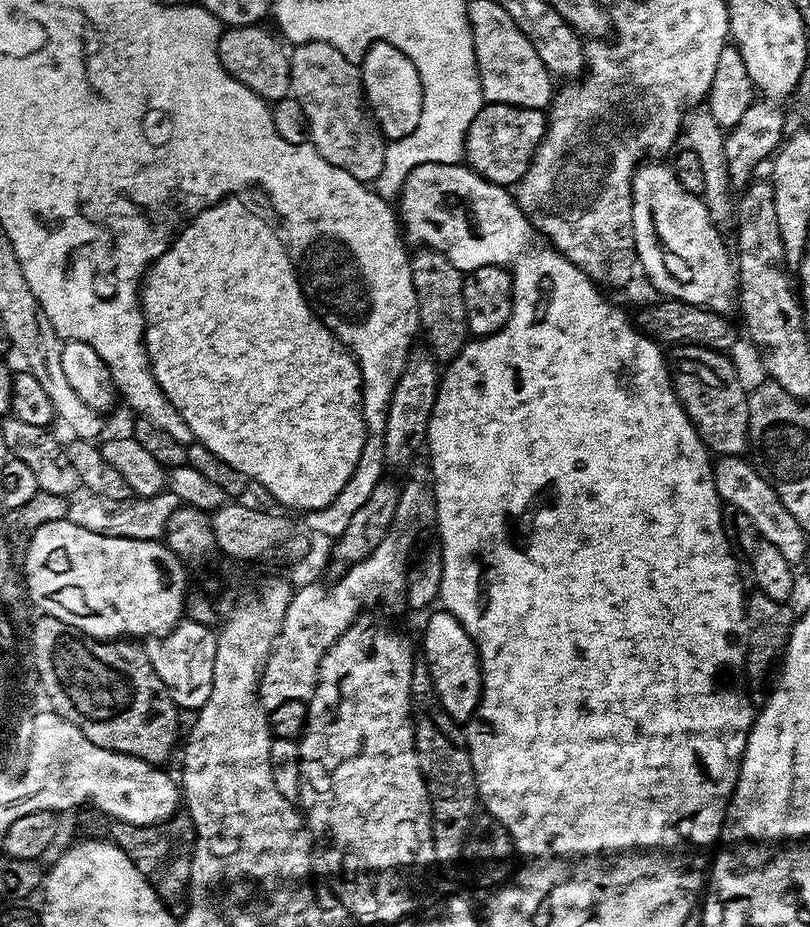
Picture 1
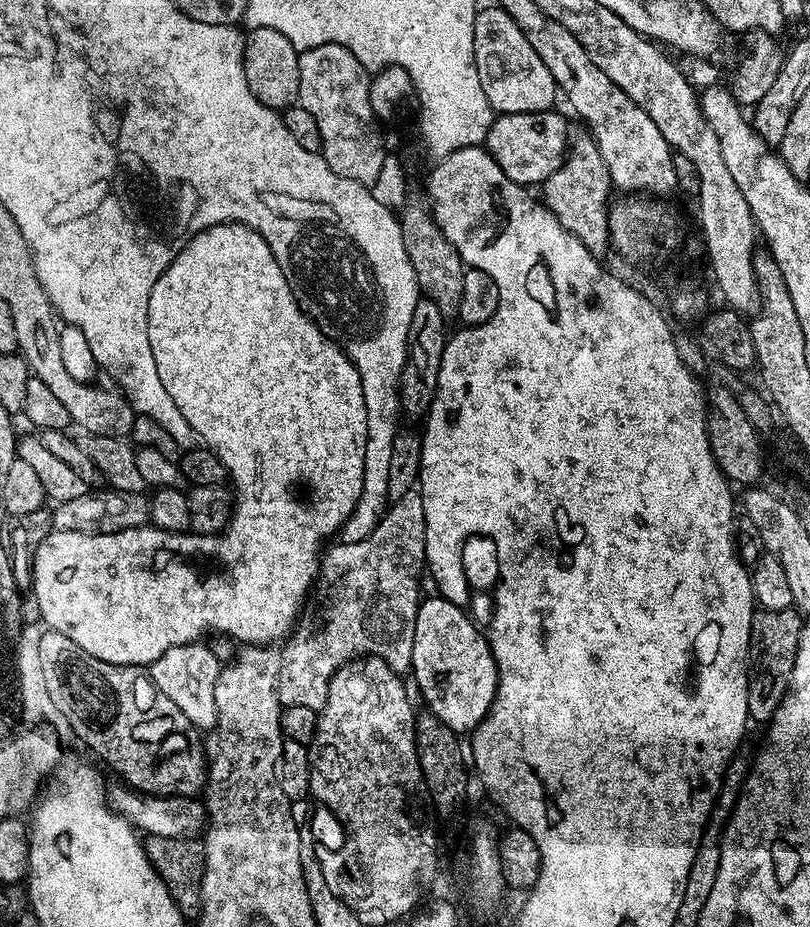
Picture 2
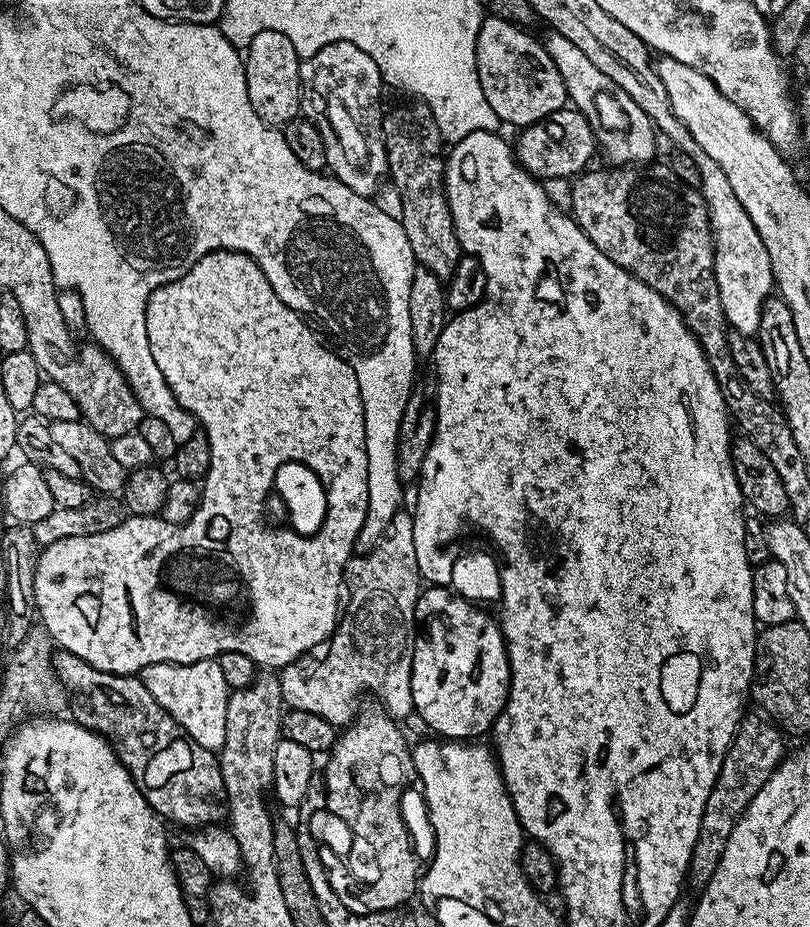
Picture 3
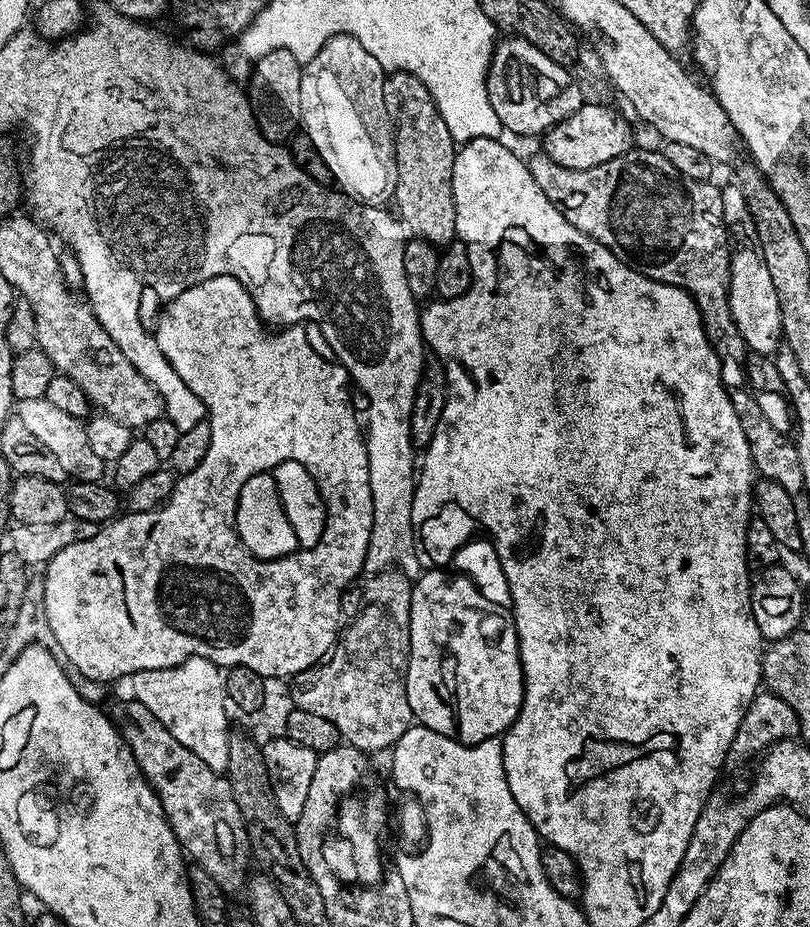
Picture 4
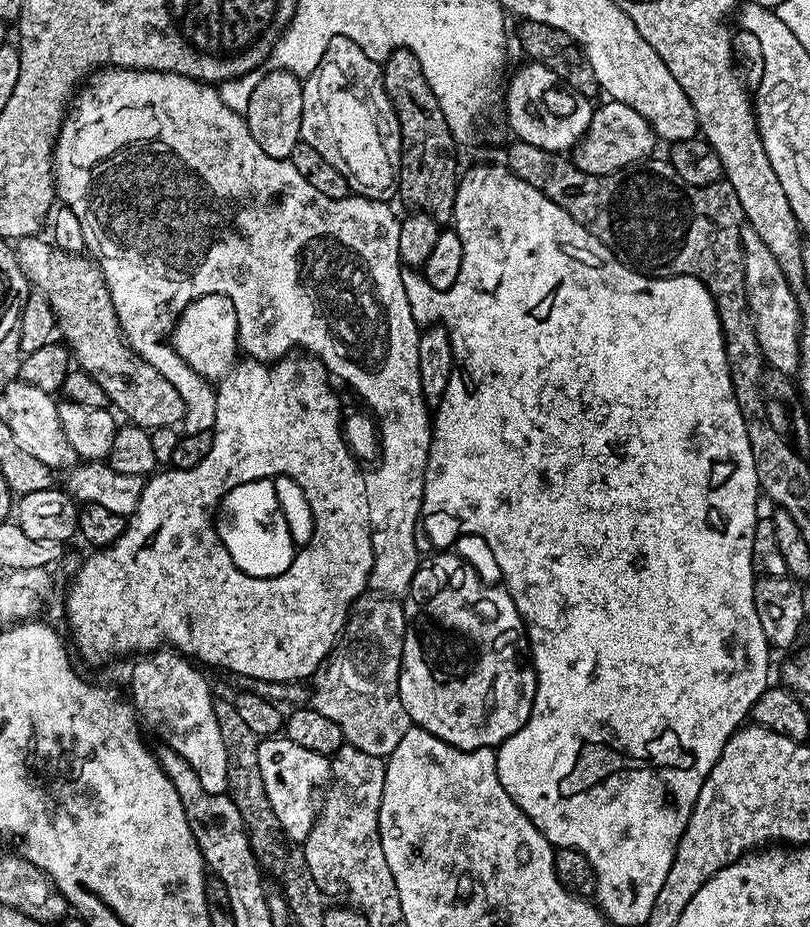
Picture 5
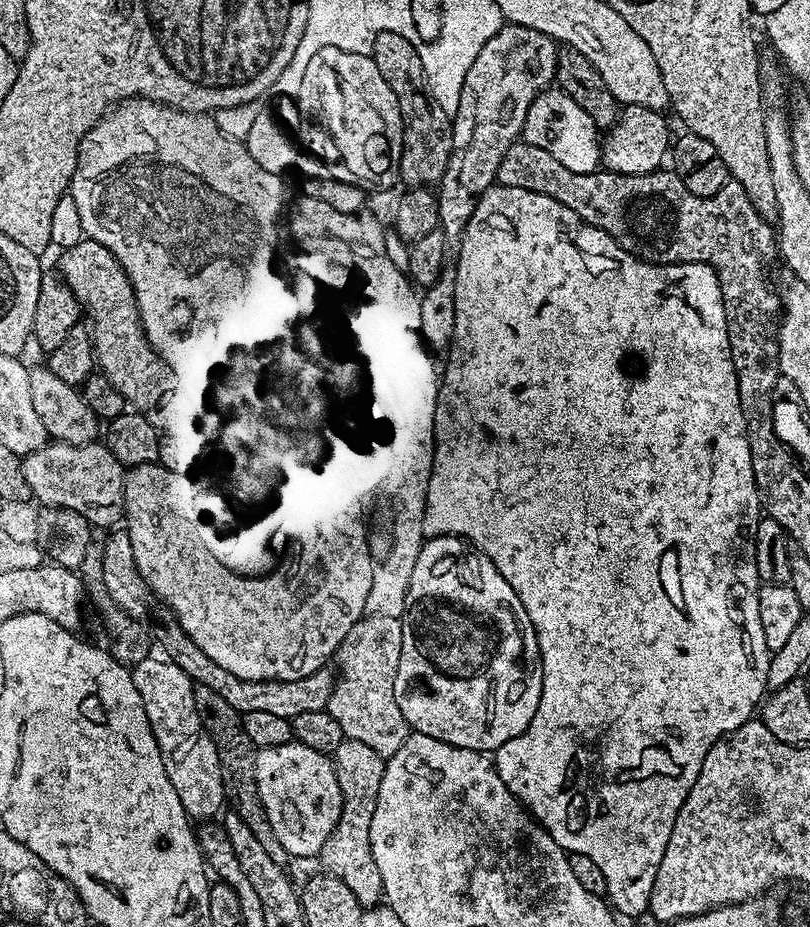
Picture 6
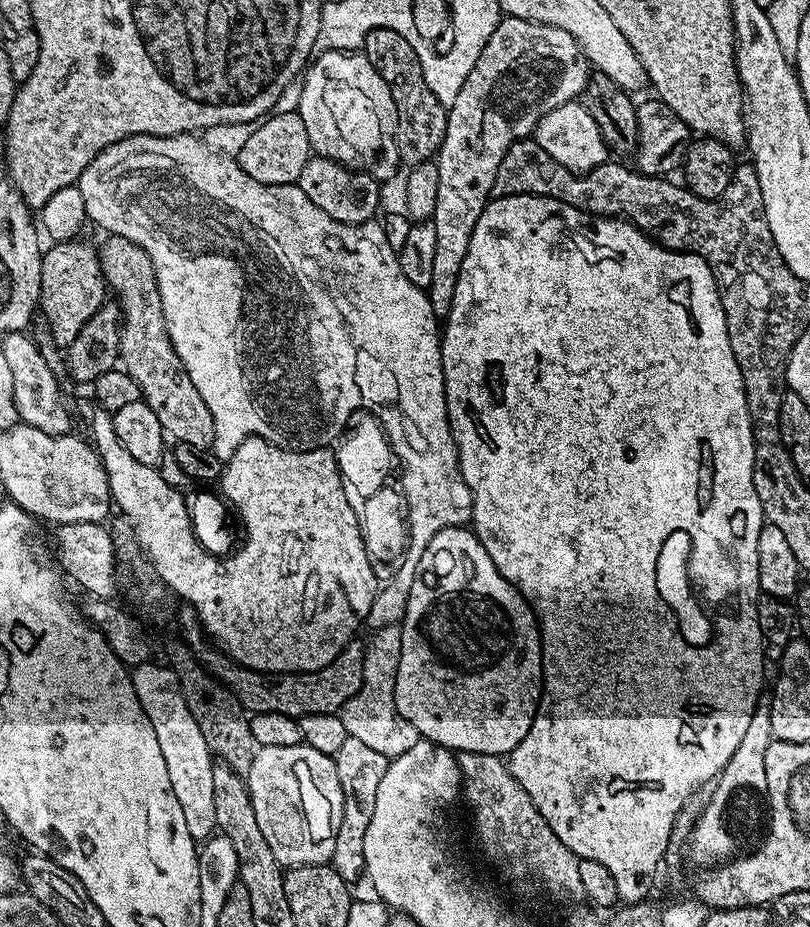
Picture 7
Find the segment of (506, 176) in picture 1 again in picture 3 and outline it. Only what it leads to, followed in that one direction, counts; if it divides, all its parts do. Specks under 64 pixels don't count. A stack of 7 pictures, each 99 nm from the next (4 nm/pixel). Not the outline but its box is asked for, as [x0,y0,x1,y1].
[514,106,598,182]

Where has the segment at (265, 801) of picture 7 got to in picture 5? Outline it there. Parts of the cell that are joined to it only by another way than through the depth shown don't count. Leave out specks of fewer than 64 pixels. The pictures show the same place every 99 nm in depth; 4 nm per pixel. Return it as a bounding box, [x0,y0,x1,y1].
[258,738,330,842]

